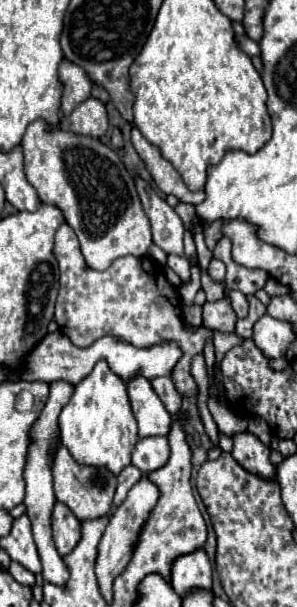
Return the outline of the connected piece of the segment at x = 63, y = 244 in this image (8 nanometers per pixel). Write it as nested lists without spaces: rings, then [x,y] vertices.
[[[67,223],[57,229],[53,255],[61,271],[53,319],[71,343],[89,347],[103,335],[119,335],[135,347],[151,347],[151,343],[159,343],[159,339],[175,339],[183,347],[183,359],[179,361],[179,367],[175,367],[171,379],[175,387],[179,387],[179,393],[195,395],[197,385],[191,377],[191,359],[193,355],[203,353],[203,345],[211,339],[211,331],[205,327],[199,327],[195,333],[185,329],[177,289],[167,281],[163,267],[147,257],[129,255],[111,263],[105,271],[93,271],[83,263],[79,241]]]

